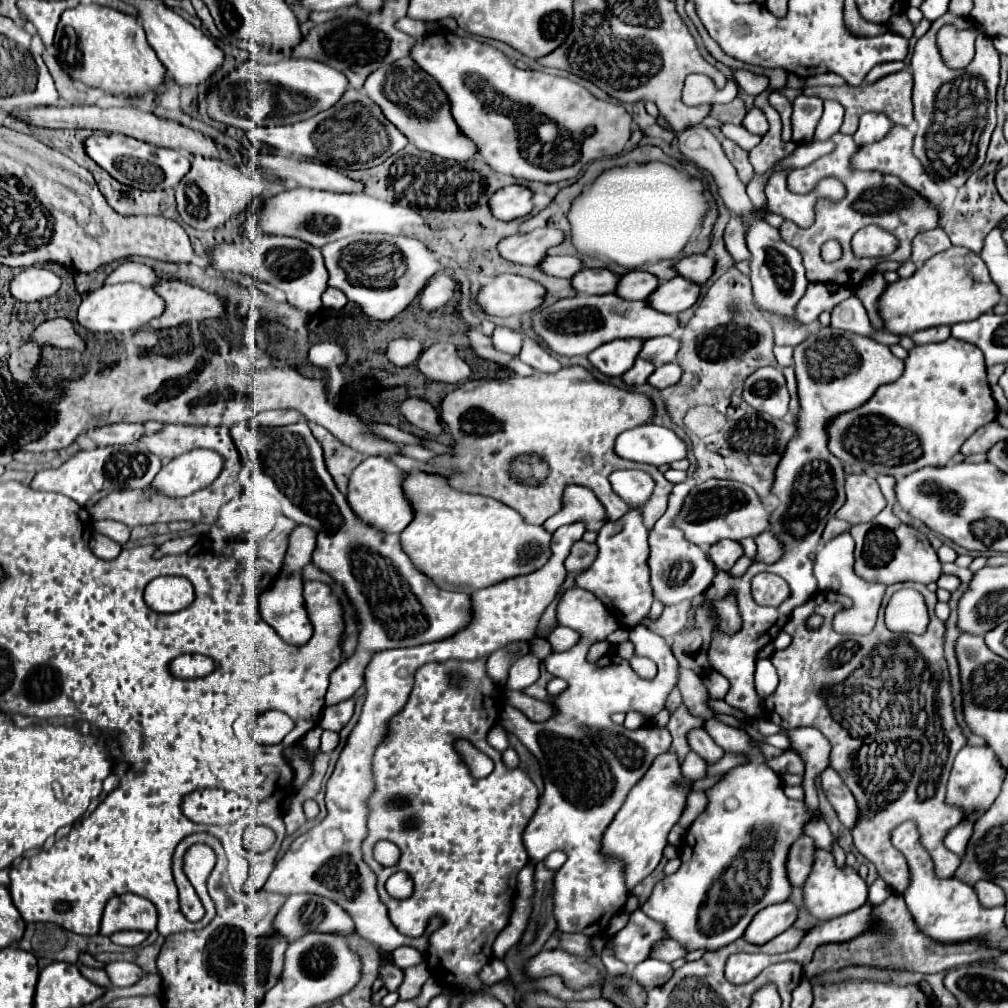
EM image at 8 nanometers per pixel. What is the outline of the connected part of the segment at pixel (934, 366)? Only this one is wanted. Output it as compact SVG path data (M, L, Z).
M948 338L938 344L922 344L910 350L906 358L906 372L892 384L880 386L874 396L860 408L834 416L826 424L828 450L850 464L854 470L866 472L870 476L888 474L894 478L908 476L924 466L946 466L948 460L960 452L960 446L978 426L988 424L998 416L998 406L992 398L986 366L982 366L982 350L964 340Z

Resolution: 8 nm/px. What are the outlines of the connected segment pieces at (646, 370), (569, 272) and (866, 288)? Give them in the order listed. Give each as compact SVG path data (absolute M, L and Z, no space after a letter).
M638 358L638 360L634 362L634 366L632 366L622 378L624 378L624 382L626 382L628 386L636 386L636 384L644 384L654 370L656 370L656 366L654 366L652 362Z
M546 256L546 260L540 264L544 272L550 272L550 276L558 278L572 278L576 272L584 268L582 260L576 256Z
M874 272L874 274L866 276L866 278L862 280L862 284L858 286L858 290L860 290L860 300L864 302L870 318L880 318L878 300L880 300L880 296L884 294L886 286L888 286L888 282L884 280L884 276L882 276L880 272Z

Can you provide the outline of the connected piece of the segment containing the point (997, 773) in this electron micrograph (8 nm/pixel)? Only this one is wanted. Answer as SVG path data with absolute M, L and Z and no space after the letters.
M966 746L956 756L956 762L948 780L948 800L950 804L958 804L960 808L964 808L966 816L984 814L996 800L1004 776L1006 776L1006 768L998 762L990 746Z

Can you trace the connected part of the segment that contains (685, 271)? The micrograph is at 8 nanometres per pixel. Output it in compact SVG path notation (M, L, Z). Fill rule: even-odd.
M690 254L678 262L676 270L680 276L686 276L686 280L704 284L714 274L714 258L708 254Z

